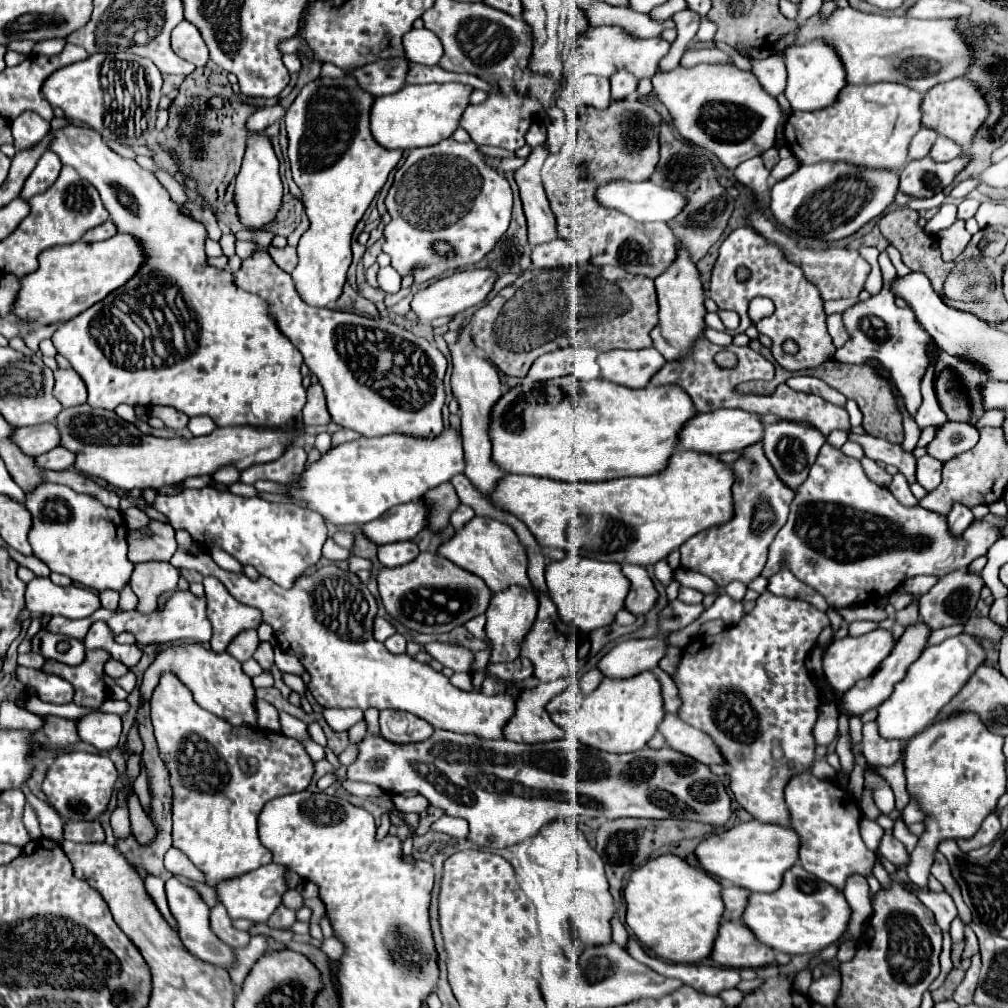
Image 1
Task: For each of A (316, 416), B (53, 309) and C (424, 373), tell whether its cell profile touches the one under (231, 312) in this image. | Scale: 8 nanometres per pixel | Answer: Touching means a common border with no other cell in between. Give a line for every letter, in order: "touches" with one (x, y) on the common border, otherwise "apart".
A: touches (305, 403)
B: touches (123, 284)
C: touches (268, 315)

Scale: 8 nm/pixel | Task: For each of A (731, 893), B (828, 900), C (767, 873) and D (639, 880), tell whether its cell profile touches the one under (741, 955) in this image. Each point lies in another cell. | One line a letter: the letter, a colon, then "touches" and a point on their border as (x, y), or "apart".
A: touches (732, 920)
B: touches (756, 936)
C: apart
D: touches (714, 939)

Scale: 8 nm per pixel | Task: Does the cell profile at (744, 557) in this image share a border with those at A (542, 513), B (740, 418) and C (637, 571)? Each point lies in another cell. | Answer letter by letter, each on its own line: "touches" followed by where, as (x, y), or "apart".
A: touches (721, 524)
B: touches (750, 445)
C: apart

